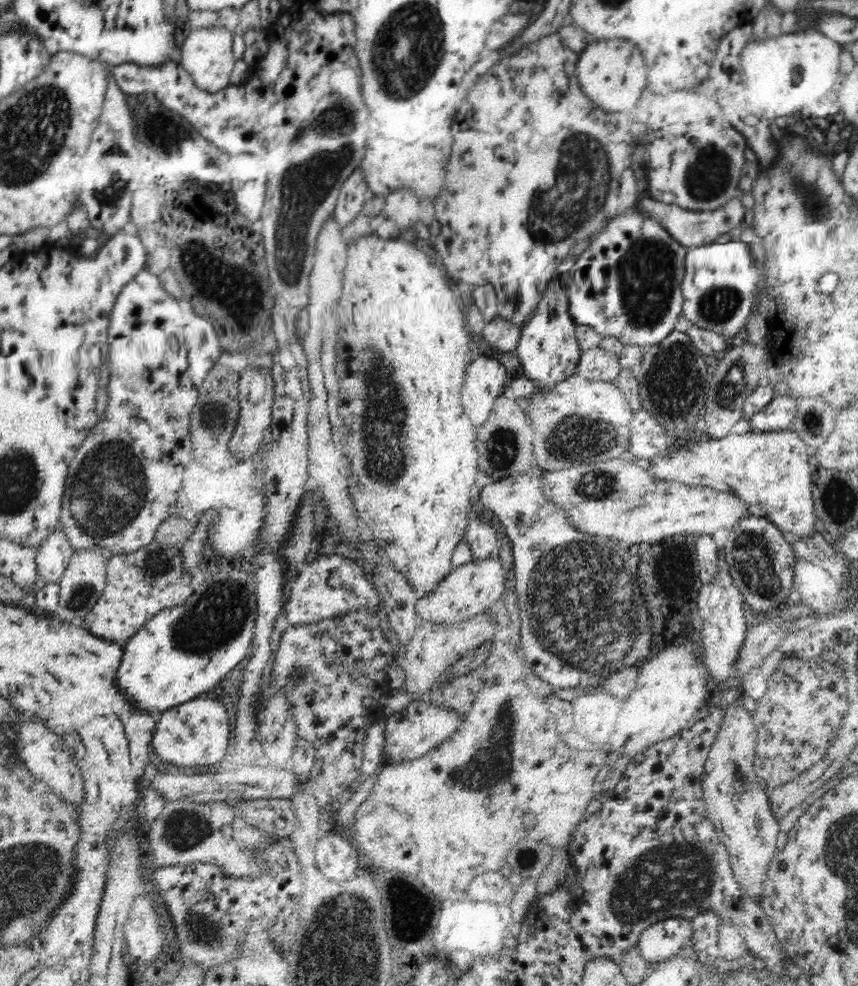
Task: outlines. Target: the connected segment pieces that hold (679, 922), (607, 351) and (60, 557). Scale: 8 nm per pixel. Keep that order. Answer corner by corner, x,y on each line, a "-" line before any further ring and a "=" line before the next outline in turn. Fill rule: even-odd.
668,918
645,928
636,947
651,970
688,948
692,933
689,919
=
606,343
581,351
576,374
592,382
613,383
621,370
616,347
=
60,530
50,534
35,548
38,574
49,590
58,585
73,554
70,541

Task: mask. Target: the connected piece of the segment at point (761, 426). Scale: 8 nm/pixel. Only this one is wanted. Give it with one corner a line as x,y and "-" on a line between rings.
782,390
760,412
753,414
744,426
754,431
777,431
792,428
796,412
795,398

